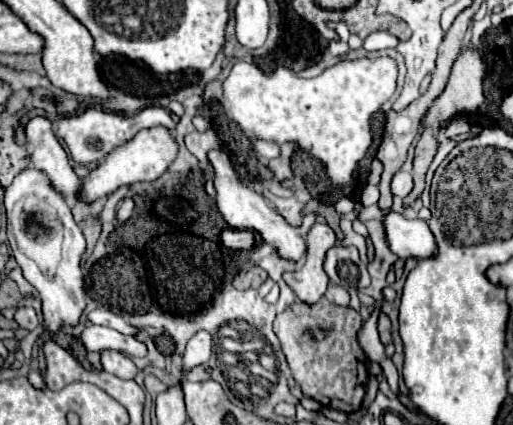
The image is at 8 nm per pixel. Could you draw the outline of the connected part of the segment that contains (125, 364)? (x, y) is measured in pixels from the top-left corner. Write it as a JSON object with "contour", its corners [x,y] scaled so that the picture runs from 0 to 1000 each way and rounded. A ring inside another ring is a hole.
{"contour":[[[209,821],[209,826],[197,826],[193,835],[197,835],[201,873],[209,873],[216,882],[228,882],[236,892],[259,892],[267,882],[263,854],[248,835],[240,835],[236,826]]]}

